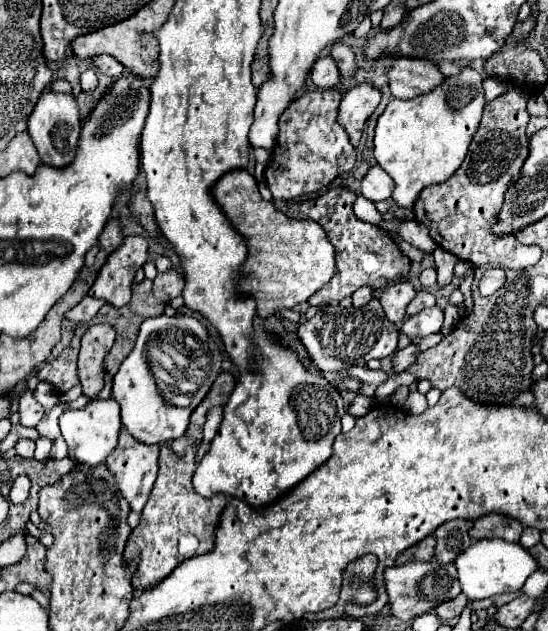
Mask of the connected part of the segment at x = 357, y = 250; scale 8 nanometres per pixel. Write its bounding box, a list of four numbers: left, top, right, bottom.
[287,186,411,306]

